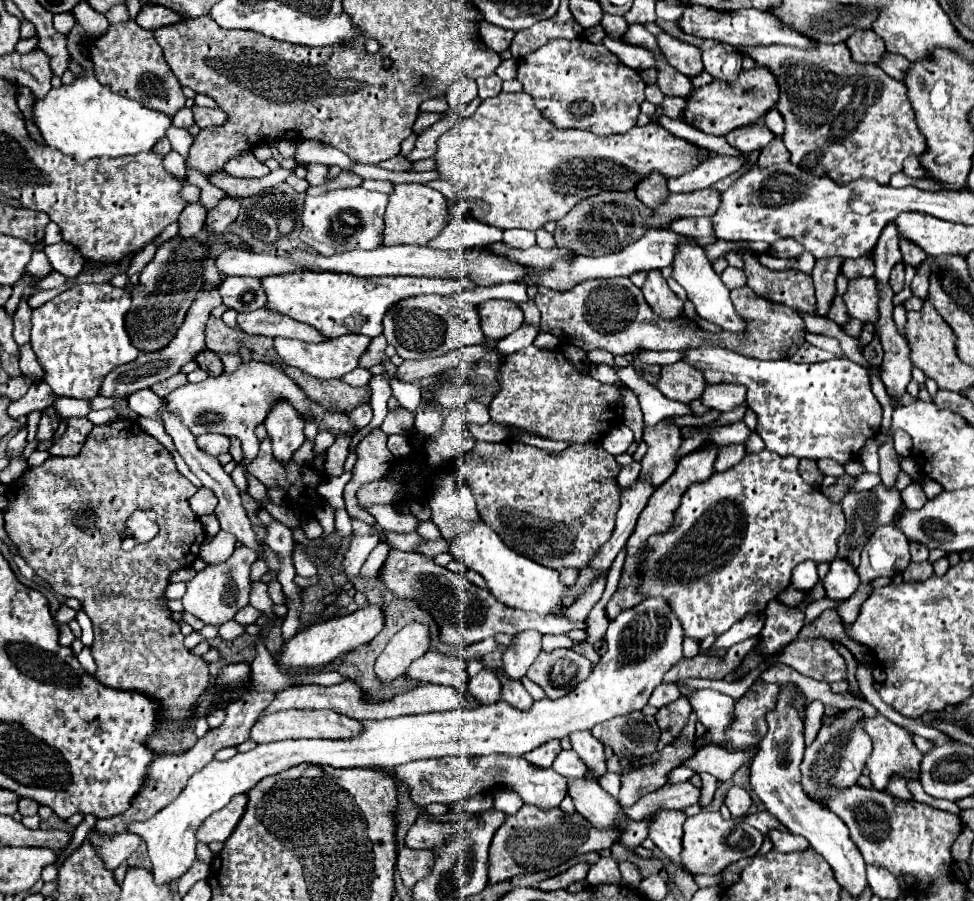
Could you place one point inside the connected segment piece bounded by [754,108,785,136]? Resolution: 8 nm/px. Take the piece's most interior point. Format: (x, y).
(773, 119)

